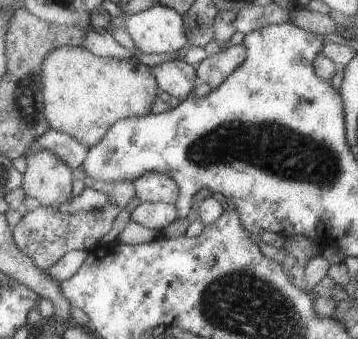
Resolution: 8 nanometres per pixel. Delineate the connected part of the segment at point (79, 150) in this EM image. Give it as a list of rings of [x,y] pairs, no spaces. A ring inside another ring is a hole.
[[[49,128],[38,138],[35,138],[31,145],[27,146],[27,149],[23,152],[23,157],[26,158],[39,150],[47,150],[64,164],[67,164],[68,168],[73,171],[84,160],[88,149],[90,147],[80,144],[71,136]]]

